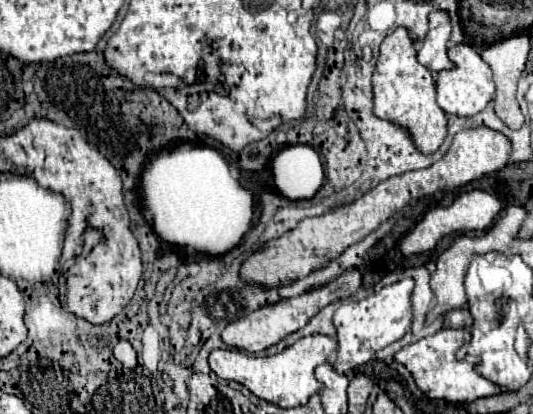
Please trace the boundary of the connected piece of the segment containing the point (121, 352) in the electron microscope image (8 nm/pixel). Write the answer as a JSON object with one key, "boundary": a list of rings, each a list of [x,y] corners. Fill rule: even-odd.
{"boundary":[[[124,339],[116,343],[116,347],[114,347],[114,357],[116,357],[124,367],[128,367],[128,369],[134,369],[134,367],[138,365],[134,347],[132,347],[128,341],[124,341]]]}

